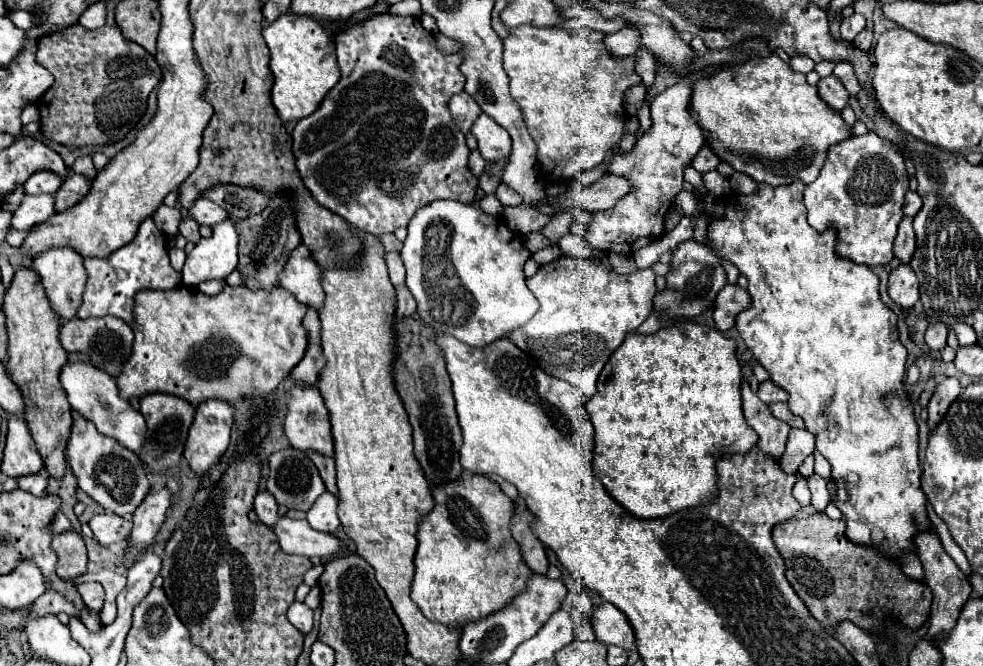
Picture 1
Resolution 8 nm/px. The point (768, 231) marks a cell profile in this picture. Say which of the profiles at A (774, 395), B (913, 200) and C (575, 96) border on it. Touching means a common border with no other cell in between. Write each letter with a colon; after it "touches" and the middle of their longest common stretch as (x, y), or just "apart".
A: touches (780, 388)
B: apart
C: apart

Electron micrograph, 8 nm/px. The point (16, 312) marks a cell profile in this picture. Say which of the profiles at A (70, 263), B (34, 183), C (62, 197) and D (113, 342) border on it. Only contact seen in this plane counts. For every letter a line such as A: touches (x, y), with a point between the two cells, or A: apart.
A: touches (47, 296)
B: apart
C: apart
D: touches (60, 339)

